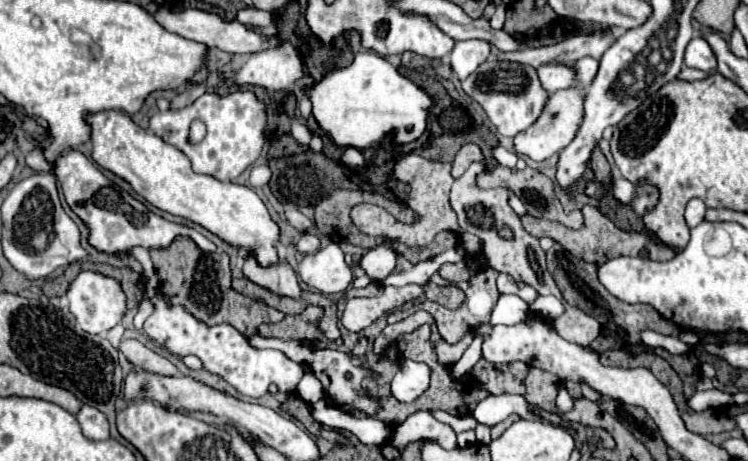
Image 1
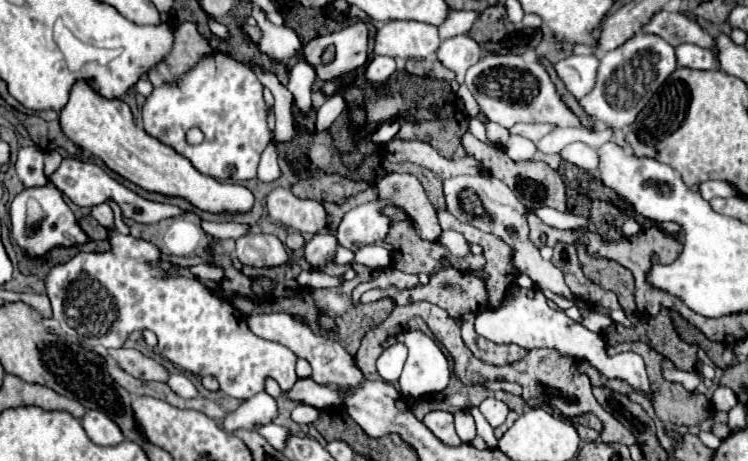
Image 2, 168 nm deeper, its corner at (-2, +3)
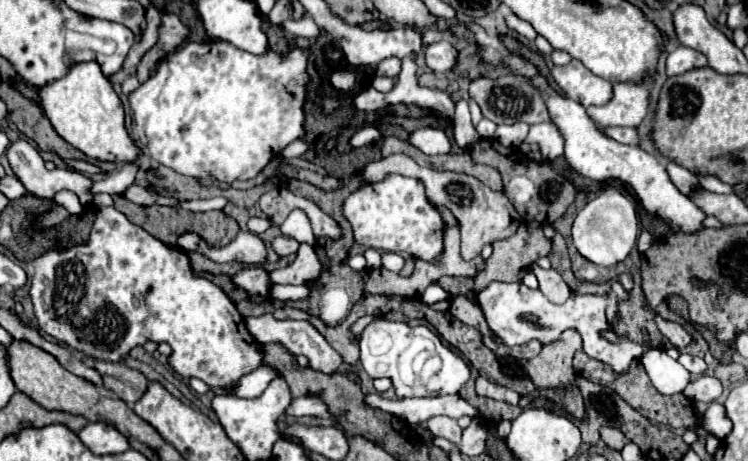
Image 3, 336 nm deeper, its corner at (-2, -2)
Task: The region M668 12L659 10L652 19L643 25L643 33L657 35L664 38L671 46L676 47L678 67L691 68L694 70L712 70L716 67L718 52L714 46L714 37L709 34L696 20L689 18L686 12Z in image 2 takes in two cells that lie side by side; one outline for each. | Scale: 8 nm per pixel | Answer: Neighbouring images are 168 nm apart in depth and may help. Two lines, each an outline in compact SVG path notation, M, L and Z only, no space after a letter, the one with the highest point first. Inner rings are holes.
M659 10L652 19L643 25L643 33L657 35L664 38L673 47L680 44L692 43L701 48L713 51L714 58L717 59L718 52L714 46L714 37L709 34L696 20L689 18L686 12L668 12Z
M692 43L680 44L676 47L676 58L678 67L704 71L716 67L713 51Z

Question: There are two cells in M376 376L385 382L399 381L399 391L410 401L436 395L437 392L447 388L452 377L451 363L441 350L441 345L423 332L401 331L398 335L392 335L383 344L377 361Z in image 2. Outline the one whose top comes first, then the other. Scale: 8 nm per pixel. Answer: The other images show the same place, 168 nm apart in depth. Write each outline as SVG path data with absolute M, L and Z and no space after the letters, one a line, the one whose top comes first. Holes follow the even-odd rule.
M401 331L398 335L392 335L388 338L383 347L387 347L396 342L403 342L408 348L408 357L405 360L405 366L399 378L399 391L409 398L410 401L428 397L428 395L436 395L437 392L447 388L452 377L451 363L441 350L441 345L423 332L419 331Z
M396 342L390 346L383 347L377 361L376 376L389 383L399 381L407 357L408 348L405 347L403 342Z

